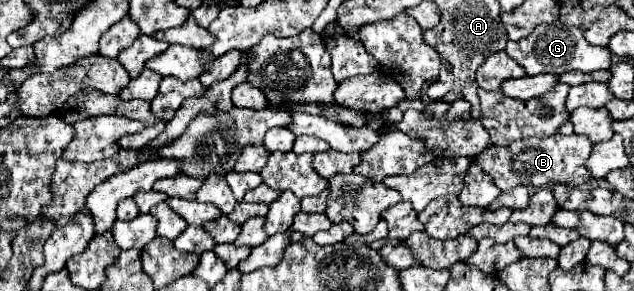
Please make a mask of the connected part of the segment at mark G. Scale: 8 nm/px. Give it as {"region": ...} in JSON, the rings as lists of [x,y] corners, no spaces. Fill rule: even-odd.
{"region":[[[551,23],[551,25],[539,25],[531,35],[527,35],[521,41],[507,41],[505,47],[507,55],[511,55],[525,71],[527,75],[539,75],[539,73],[551,73],[559,77],[567,71],[597,71],[597,69],[609,69],[611,67],[611,51],[607,47],[595,47],[583,39],[583,33],[579,27],[569,27],[563,23]]]}

